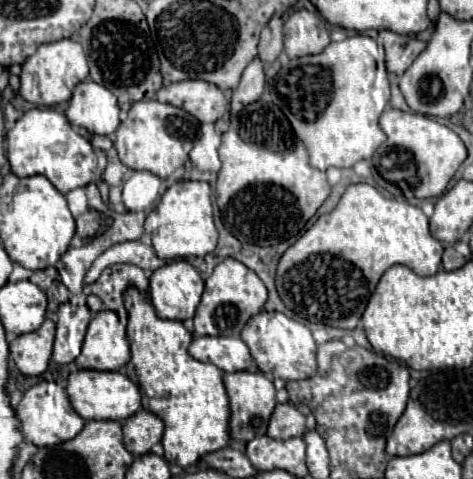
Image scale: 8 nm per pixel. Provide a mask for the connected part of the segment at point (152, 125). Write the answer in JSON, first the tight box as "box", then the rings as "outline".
{"box":[115,100,201,178],"outline":[[[143,100],[131,106],[127,118],[115,132],[115,148],[119,160],[133,170],[147,170],[159,178],[171,176],[189,160],[189,152],[201,136],[199,120],[189,112],[157,100]]]}

